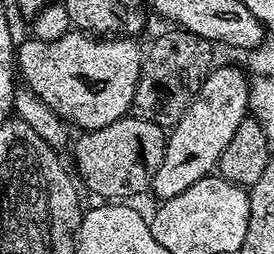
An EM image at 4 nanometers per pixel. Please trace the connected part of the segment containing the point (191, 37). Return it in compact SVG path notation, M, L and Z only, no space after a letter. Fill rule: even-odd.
M168 31L172 32L162 33L143 53L138 86L132 99L132 108L139 115L161 126L174 125L186 114L194 94L214 67L213 41L193 32Z

